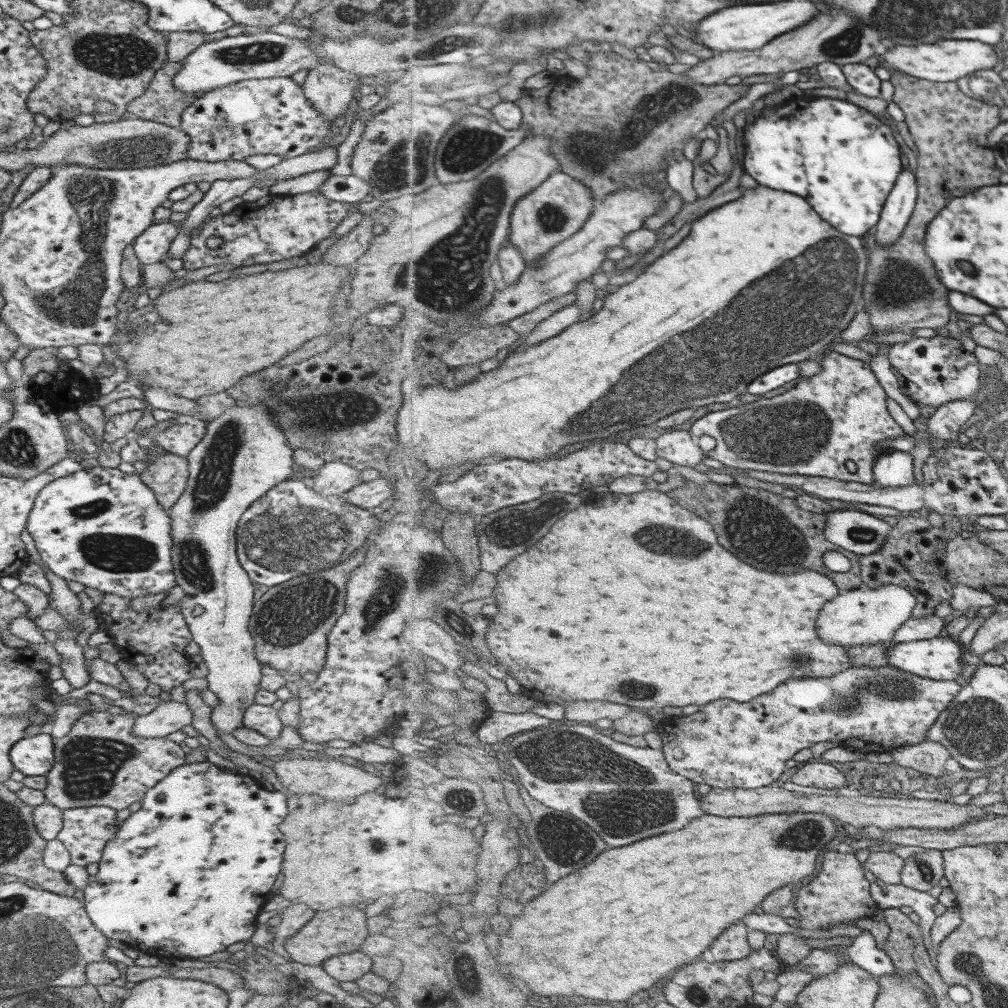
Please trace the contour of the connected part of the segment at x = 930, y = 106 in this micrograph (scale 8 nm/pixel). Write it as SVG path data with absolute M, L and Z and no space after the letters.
M899 70L890 71L892 73L890 80L896 88L894 101L904 110L920 152L917 173L920 196L916 213L912 216L902 239L896 245L886 247L890 250L880 248L880 246L870 248L872 264L870 264L870 272L868 272L864 306L860 308L860 311L870 312L870 322L874 334L888 331L912 334L911 331L917 328L933 328L942 331L943 327L950 322L952 291L944 285L942 278L939 277L938 268L934 265L934 260L928 254L928 230L935 218L944 212L944 209L948 208L948 205L956 200L956 197L960 197L965 188L978 190L978 188L988 185L1000 184L1002 171L995 167L996 154L994 154L995 148L999 147L988 147L988 144L990 144L988 134L1002 124L1002 108L968 96L959 82L939 83L910 76Z

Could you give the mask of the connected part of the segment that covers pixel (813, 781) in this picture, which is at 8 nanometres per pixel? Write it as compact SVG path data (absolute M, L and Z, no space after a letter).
M811 761L792 777L792 782L801 786L831 789L846 786L848 780L846 774L840 772L834 764Z

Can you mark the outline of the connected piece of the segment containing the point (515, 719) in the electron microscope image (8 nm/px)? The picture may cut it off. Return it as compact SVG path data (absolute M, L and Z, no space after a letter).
M506 712L489 713L477 728L478 738L483 745L501 743L517 735L527 734L529 731L541 730L553 723L550 718L534 714L534 712L510 714Z

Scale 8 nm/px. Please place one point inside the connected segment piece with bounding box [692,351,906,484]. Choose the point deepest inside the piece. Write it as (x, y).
(834, 424)

